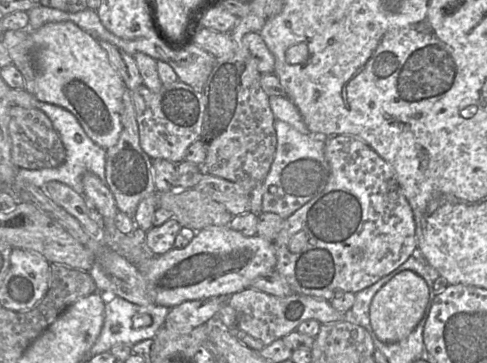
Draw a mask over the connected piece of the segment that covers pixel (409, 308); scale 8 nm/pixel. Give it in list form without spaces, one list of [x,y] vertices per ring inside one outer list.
[[[401,271],[373,297],[369,308],[372,329],[383,342],[401,341],[424,320],[429,304],[430,290],[425,279],[412,271]]]

